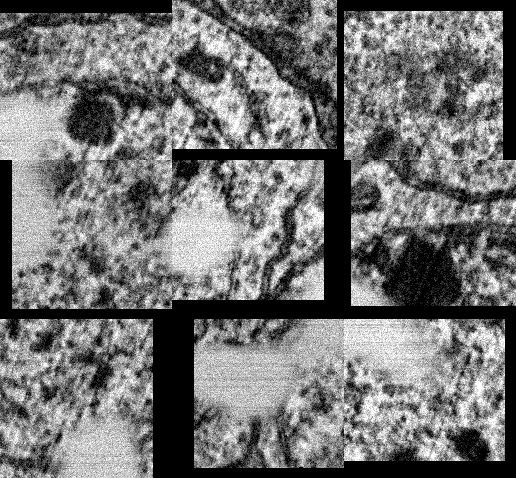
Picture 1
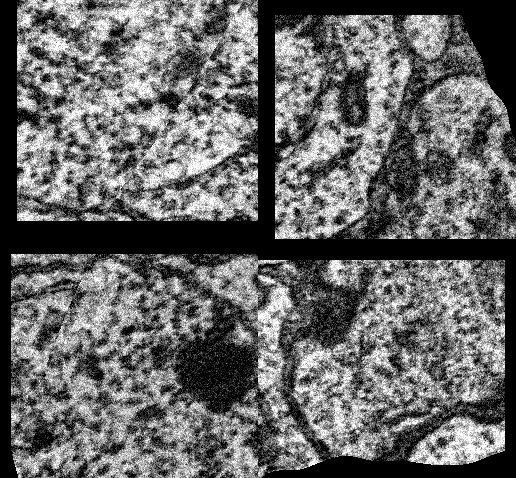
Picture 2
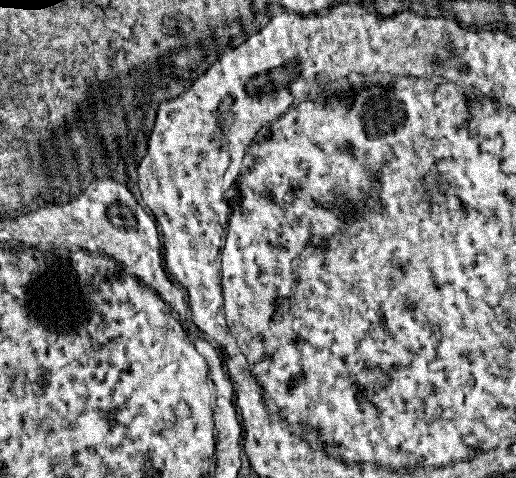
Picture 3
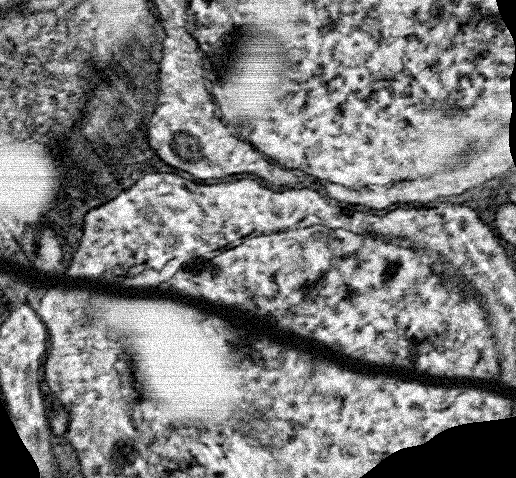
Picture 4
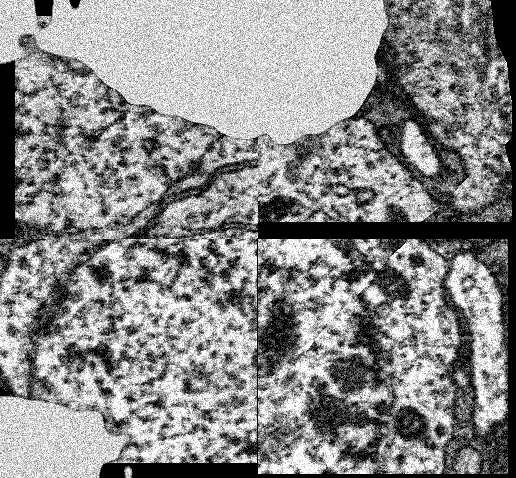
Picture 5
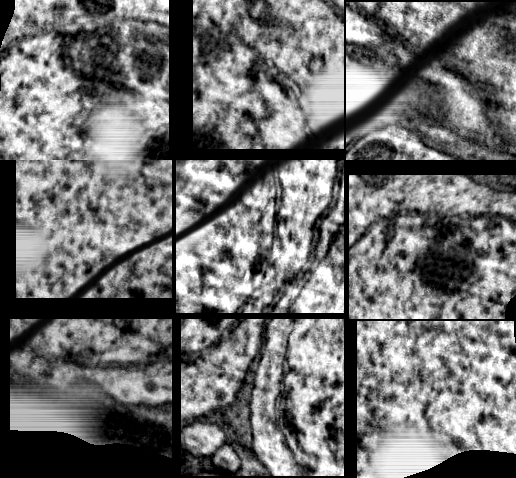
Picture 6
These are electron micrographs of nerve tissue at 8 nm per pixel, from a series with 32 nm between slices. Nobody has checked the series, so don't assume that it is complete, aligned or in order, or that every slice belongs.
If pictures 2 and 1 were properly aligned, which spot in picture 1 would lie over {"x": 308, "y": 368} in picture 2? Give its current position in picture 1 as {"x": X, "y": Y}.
{"x": 453, "y": 170}

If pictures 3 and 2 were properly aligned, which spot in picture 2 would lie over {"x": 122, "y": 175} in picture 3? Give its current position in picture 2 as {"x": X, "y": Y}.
{"x": 289, "y": 276}

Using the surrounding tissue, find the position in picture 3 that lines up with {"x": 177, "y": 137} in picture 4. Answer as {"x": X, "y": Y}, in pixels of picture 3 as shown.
{"x": 111, "y": 208}

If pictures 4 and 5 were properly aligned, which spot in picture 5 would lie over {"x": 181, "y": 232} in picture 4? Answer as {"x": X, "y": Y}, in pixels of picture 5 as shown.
{"x": 284, "y": 168}

